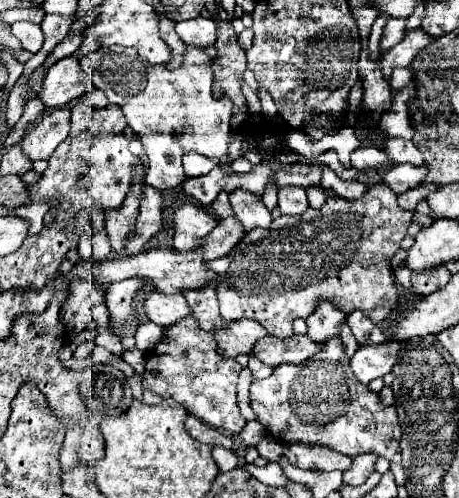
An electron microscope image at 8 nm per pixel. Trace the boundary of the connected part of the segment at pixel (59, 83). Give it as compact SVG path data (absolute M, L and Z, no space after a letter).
M66 57L48 69L38 99L48 109L54 109L80 99L90 89L92 89L92 81L82 71L80 61L76 57Z

